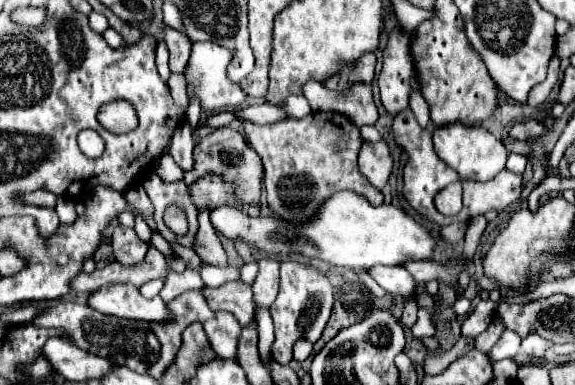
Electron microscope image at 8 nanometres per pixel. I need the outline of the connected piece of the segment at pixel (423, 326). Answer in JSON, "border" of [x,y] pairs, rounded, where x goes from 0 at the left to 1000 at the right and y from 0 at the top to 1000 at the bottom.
{"border":[[[730,797],[727,803],[727,834],[723,844],[717,849],[717,865],[723,881],[737,881],[737,875],[751,875],[758,860],[755,849],[755,834],[751,834],[751,808],[741,803],[741,797]]]}

